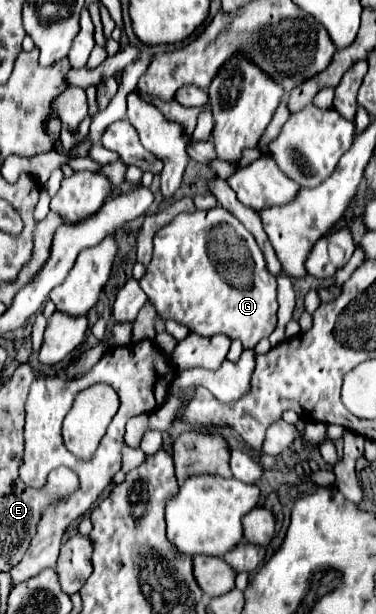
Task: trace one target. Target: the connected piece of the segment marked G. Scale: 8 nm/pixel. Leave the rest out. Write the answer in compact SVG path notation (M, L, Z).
M221 206L205 212L179 214L171 224L163 226L153 238L153 258L139 284L161 320L175 320L201 336L225 334L231 340L239 338L243 348L255 348L255 344L261 338L267 338L277 324L277 282L267 274L263 252L255 238L243 230L243 224Z

